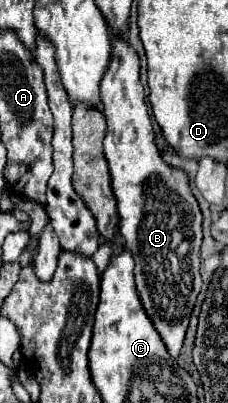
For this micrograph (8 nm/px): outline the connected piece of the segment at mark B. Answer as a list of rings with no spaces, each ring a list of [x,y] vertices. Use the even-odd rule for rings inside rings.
[[[113,37],[113,57],[101,81],[101,99],[107,119],[105,159],[109,163],[111,189],[117,199],[119,233],[125,249],[129,249],[135,259],[135,285],[141,305],[169,355],[177,359],[201,291],[199,247],[203,239],[203,217],[199,203],[191,193],[187,175],[161,159],[145,105],[145,91],[139,83],[139,57],[133,47],[119,37]]]

